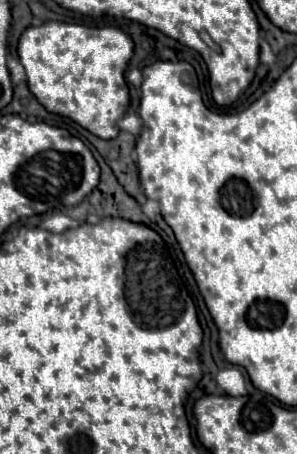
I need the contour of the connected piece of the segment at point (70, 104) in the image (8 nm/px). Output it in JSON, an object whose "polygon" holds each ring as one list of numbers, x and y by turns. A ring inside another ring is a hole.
{"polygon":[[47,21,37,27,27,27,17,45,17,55,27,73,29,91,37,97,37,101,51,113,63,115,79,123,83,129,91,131,101,139,115,139,119,133,117,123,125,115,129,105,129,89,123,77,123,71,133,55,133,41,117,27,85,27,85,25,69,25,59,21]]}

